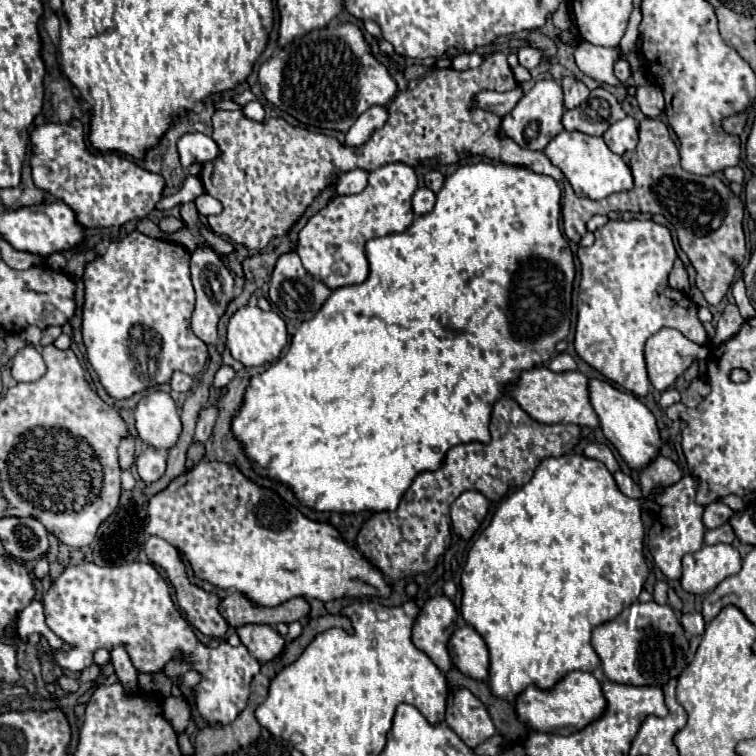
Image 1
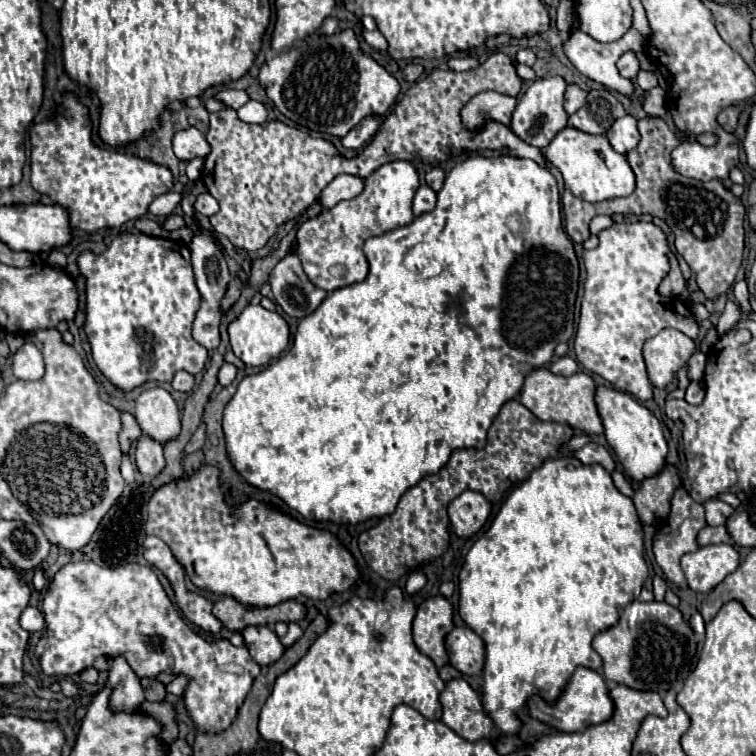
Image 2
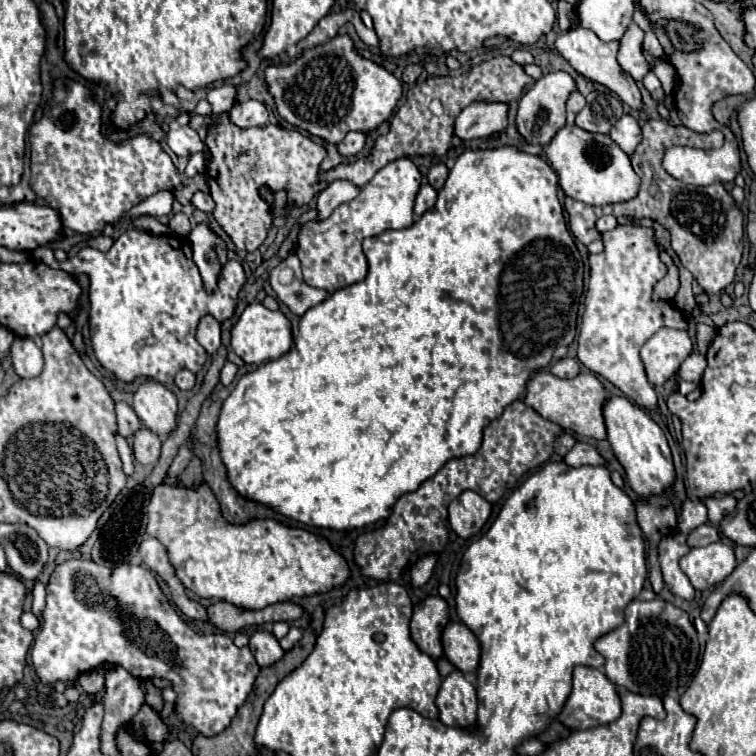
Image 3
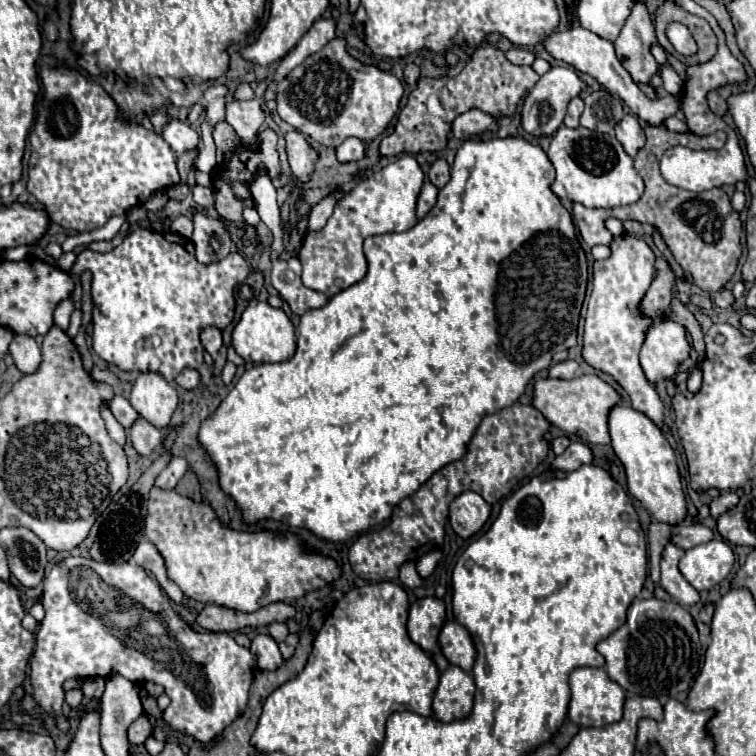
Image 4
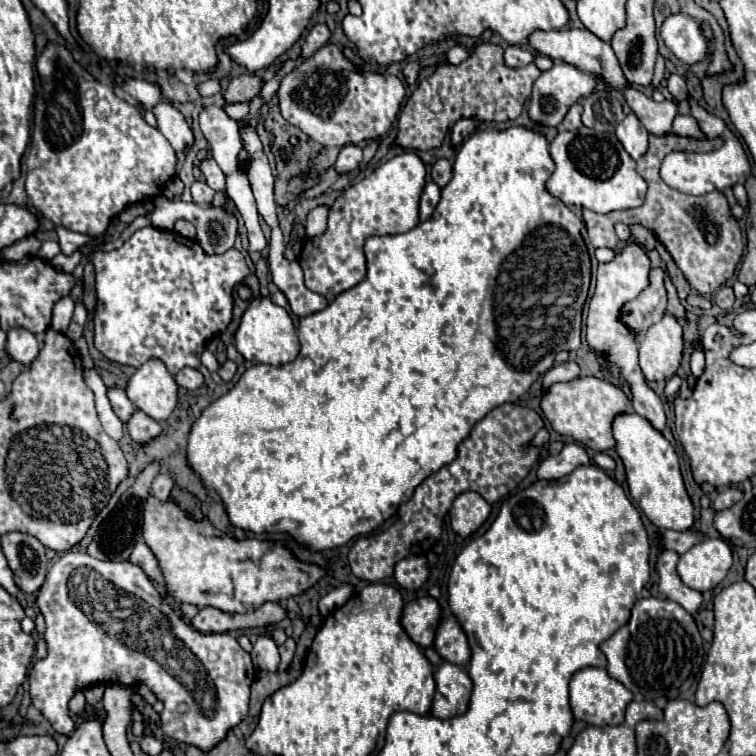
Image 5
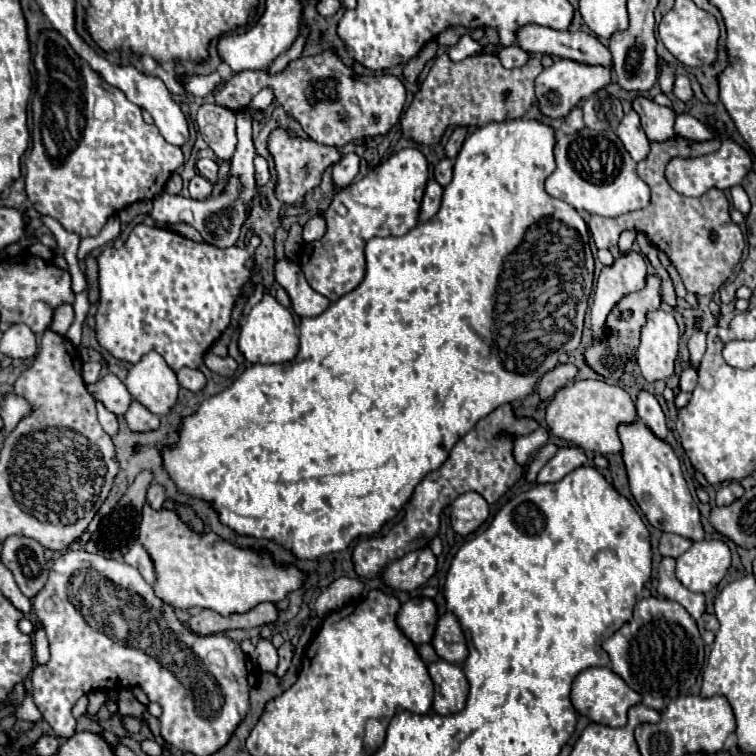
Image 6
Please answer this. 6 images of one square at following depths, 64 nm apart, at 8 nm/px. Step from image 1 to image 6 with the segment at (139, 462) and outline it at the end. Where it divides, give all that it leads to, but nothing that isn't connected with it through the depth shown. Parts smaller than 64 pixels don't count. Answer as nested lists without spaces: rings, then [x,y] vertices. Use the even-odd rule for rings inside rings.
[[[132,400],[130,402],[130,408],[128,412],[124,414],[126,416],[126,422],[128,426],[134,430],[134,432],[146,432],[146,430],[156,430],[160,426],[158,422],[158,416],[148,412],[148,408],[144,408],[140,402]]]

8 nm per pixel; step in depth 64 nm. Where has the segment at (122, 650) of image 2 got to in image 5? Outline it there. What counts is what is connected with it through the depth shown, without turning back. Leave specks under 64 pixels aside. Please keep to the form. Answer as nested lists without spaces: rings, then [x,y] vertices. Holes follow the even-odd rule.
[[[66,552],[58,558],[42,584],[36,598],[38,612],[46,620],[44,638],[48,642],[48,656],[36,660],[30,670],[28,684],[34,708],[52,724],[58,734],[70,734],[74,720],[68,714],[68,702],[84,688],[98,682],[136,686],[146,684],[154,696],[164,704],[160,714],[162,732],[186,746],[196,746],[202,752],[212,750],[230,728],[240,724],[248,716],[250,684],[257,670],[248,652],[244,652],[238,640],[230,634],[202,634],[186,624],[160,594],[160,590],[146,578],[140,566],[130,562],[96,560],[86,552]]]

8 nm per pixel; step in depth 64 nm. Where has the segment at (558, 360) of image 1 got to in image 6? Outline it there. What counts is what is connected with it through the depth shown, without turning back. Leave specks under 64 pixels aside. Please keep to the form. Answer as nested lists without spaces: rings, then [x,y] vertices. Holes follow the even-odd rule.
[[[558,364],[550,372],[546,372],[540,380],[540,386],[538,386],[540,400],[550,400],[556,394],[556,390],[560,390],[568,382],[572,382],[574,376],[576,376],[576,366],[574,364]]]

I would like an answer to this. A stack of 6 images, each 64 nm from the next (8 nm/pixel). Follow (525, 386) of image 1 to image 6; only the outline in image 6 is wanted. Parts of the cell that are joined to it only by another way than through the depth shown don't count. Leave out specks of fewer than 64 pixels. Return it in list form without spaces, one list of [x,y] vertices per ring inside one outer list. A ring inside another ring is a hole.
[[[580,380],[570,382],[560,388],[546,408],[546,422],[554,436],[572,442],[582,450],[592,450],[596,454],[620,454],[622,444],[618,438],[620,424],[636,422],[636,406],[626,390],[600,380]]]

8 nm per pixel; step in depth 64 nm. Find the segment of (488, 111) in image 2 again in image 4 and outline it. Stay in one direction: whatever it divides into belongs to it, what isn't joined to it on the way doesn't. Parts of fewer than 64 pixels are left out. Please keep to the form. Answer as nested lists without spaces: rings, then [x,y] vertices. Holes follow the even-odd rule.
[[[468,110],[468,112],[460,114],[452,124],[452,136],[456,140],[468,140],[486,130],[496,130],[496,118],[492,118],[480,110]]]

